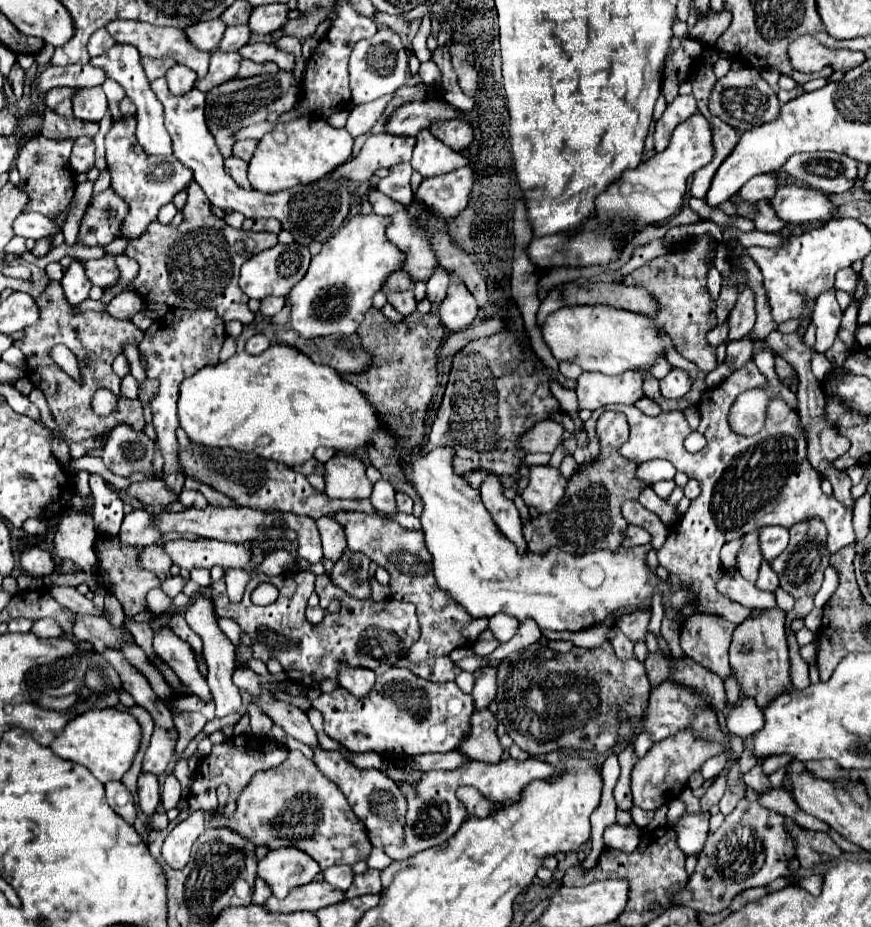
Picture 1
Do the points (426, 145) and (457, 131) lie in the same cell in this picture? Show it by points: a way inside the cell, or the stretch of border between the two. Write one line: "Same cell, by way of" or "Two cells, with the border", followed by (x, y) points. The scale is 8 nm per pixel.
Two cells, with the border (430, 129), (430, 131), (439, 140), (441, 140), (443, 144), (446, 144), (447, 146), (450, 146), (453, 150), (456, 150), (457, 152), (461, 153)

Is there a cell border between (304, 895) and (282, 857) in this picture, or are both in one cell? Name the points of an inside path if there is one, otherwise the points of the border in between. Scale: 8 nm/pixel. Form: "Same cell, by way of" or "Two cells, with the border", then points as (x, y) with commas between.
Two cells, with the border (272, 895), (275, 898), (282, 900), (285, 899), (294, 889), (297, 889), (299, 886), (304, 886), (305, 884), (310, 884), (311, 882), (315, 881)

